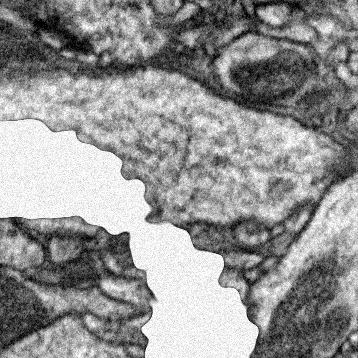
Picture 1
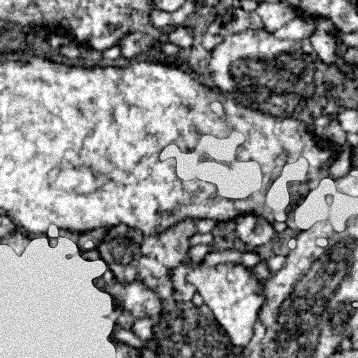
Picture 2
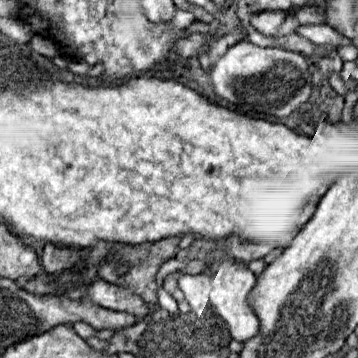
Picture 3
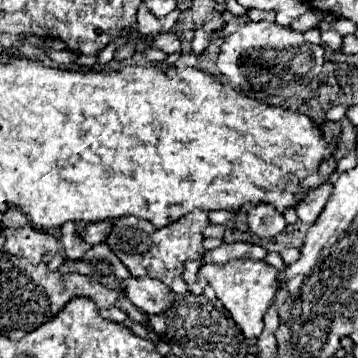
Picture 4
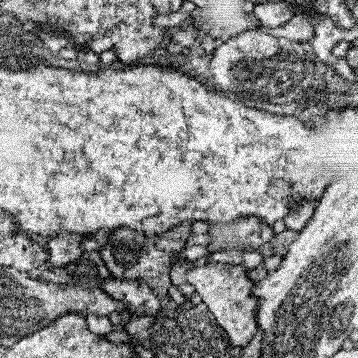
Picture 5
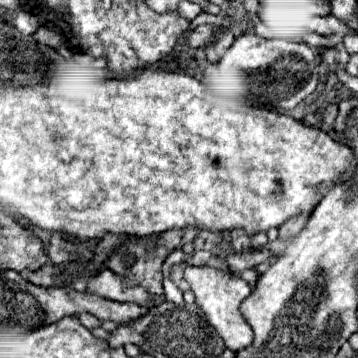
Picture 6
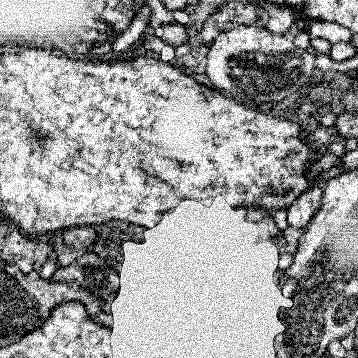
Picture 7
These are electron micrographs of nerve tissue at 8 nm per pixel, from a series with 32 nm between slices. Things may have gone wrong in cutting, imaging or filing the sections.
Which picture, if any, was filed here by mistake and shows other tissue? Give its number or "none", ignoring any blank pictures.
none

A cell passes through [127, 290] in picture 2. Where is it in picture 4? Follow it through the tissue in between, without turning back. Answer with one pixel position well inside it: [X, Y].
[147, 293]

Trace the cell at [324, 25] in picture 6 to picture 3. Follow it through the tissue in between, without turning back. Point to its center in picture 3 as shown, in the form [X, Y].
[323, 36]

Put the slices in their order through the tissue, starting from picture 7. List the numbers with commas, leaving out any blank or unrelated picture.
7, 4, 2, 5, 1, 3, 6

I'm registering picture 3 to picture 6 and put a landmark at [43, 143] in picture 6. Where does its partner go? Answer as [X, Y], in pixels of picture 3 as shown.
[37, 152]

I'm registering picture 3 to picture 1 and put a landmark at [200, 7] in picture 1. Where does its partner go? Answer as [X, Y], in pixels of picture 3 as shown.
[194, 16]

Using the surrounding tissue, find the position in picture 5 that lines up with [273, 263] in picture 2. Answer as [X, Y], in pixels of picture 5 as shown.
[274, 262]

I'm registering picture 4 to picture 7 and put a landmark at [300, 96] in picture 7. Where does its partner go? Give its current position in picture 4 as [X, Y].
[310, 89]

